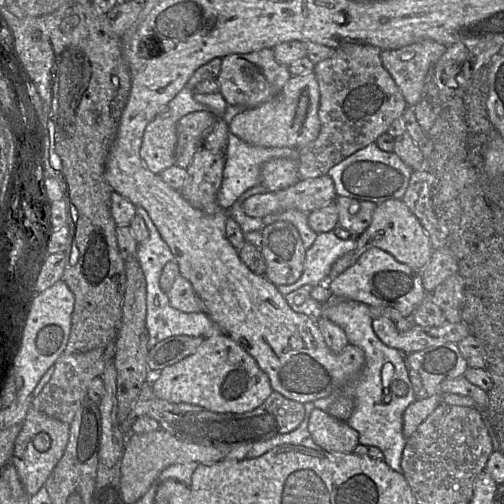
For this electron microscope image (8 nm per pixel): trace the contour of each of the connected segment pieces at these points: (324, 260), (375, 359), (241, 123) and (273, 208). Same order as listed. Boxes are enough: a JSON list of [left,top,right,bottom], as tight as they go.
[[277,231,355,296],[311,300,416,473],[228,72,320,148],[242,175,336,218]]

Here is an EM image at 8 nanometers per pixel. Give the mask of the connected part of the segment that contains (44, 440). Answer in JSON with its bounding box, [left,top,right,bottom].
[12,407,70,496]

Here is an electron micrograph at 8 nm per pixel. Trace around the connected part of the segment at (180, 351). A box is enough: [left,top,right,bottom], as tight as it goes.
[147,335,204,371]

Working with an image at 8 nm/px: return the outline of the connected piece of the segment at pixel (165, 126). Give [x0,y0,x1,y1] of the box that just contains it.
[140,114,176,174]

